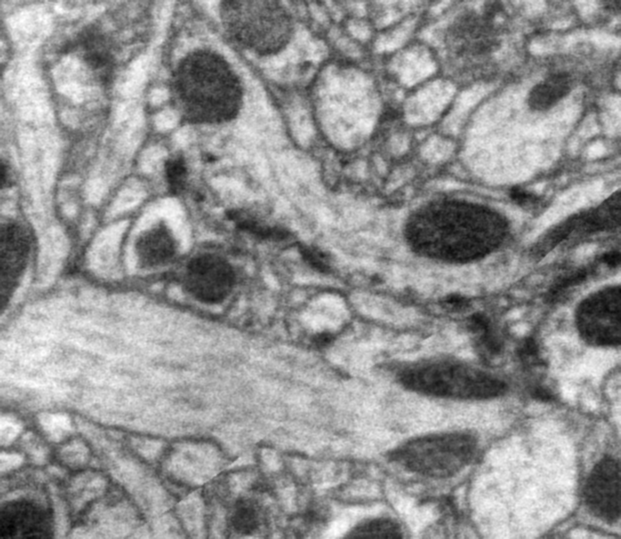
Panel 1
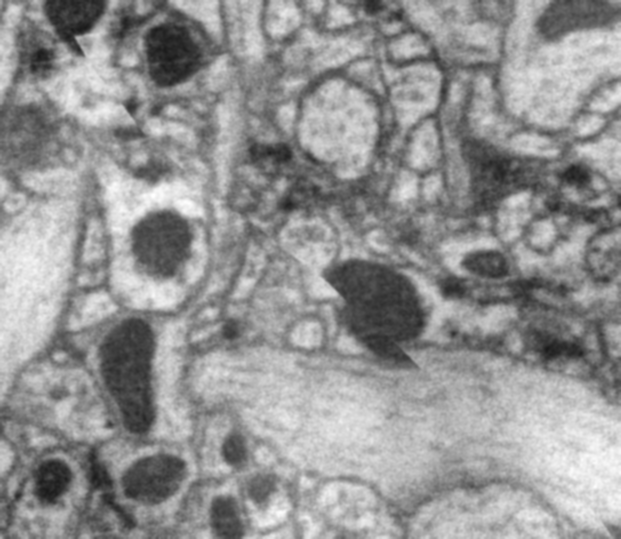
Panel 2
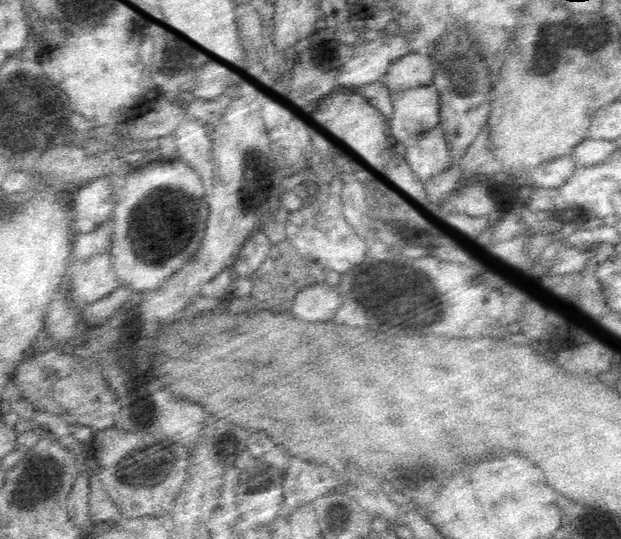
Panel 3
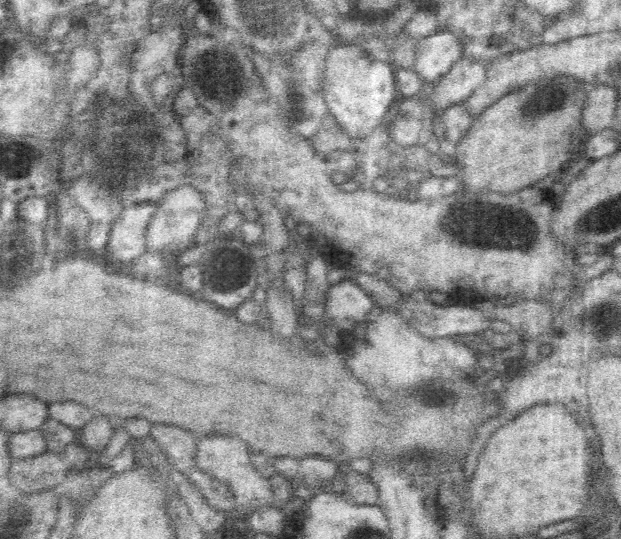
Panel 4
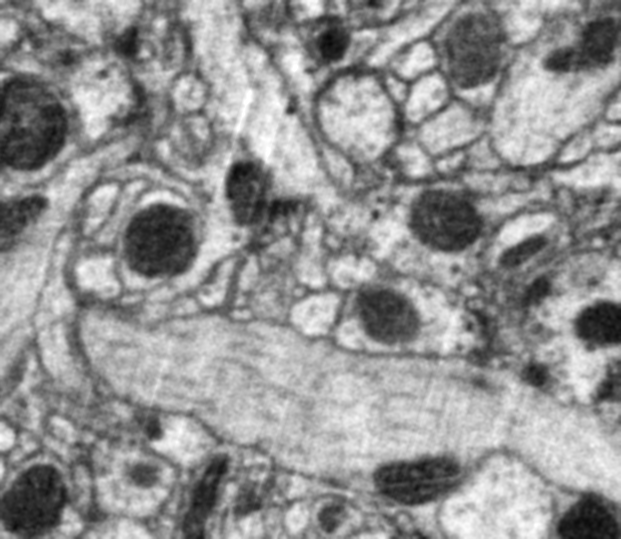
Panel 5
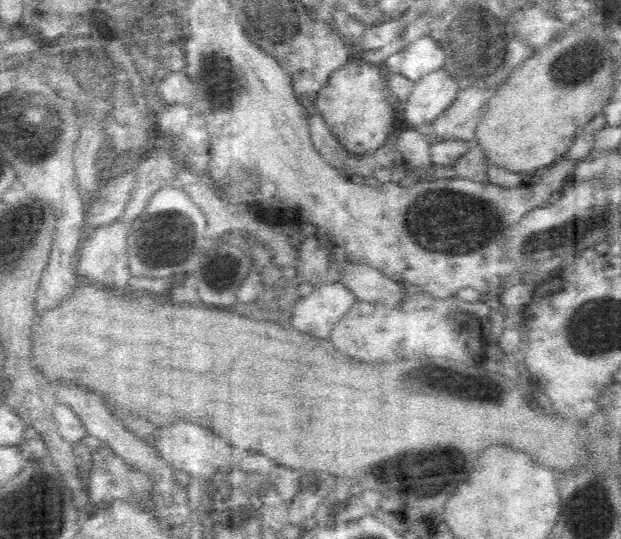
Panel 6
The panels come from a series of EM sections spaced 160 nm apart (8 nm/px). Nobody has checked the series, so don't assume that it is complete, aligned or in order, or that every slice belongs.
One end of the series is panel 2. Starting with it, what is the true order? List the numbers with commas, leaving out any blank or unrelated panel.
2, 3, 5, 6, 1, 4

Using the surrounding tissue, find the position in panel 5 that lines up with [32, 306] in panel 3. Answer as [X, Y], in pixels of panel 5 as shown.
[27, 313]

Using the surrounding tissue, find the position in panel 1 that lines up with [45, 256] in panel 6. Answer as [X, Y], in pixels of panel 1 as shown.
[33, 264]

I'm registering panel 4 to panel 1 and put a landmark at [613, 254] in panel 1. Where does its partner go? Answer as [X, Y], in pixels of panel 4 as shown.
[601, 262]

